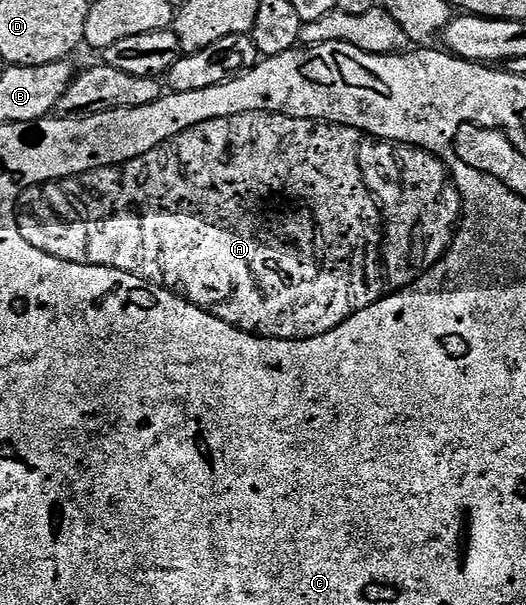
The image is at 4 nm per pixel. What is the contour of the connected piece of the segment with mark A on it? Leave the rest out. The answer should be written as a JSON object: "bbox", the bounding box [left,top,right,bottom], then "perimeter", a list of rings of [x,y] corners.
{"bbox":[18,110,461,340],"perimeter":[[[269,110],[206,120],[186,128],[186,132],[178,132],[178,136],[166,139],[129,162],[100,166],[84,174],[71,174],[68,178],[55,178],[52,182],[33,186],[18,203],[18,225],[28,235],[28,241],[42,252],[83,266],[131,270],[141,278],[175,290],[198,308],[218,316],[218,320],[226,320],[226,324],[242,332],[255,338],[274,340],[299,340],[328,334],[350,316],[362,312],[362,308],[370,308],[370,304],[417,282],[444,257],[456,236],[461,217],[460,192],[450,181],[443,162],[428,150],[386,142],[353,126],[319,122],[317,118],[291,118],[285,114],[271,114]]]}

